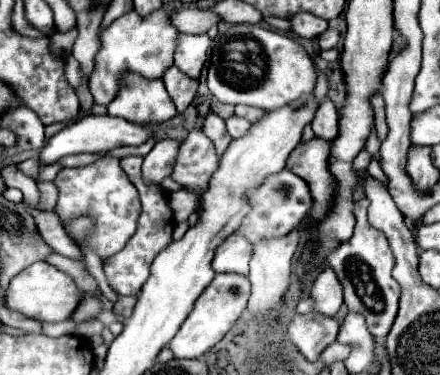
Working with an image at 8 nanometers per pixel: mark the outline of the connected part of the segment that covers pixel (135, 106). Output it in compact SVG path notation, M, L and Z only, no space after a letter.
M126 71L120 77L120 85L118 95L108 105L108 113L114 117L138 125L156 125L178 113L162 79L146 79L134 71Z

